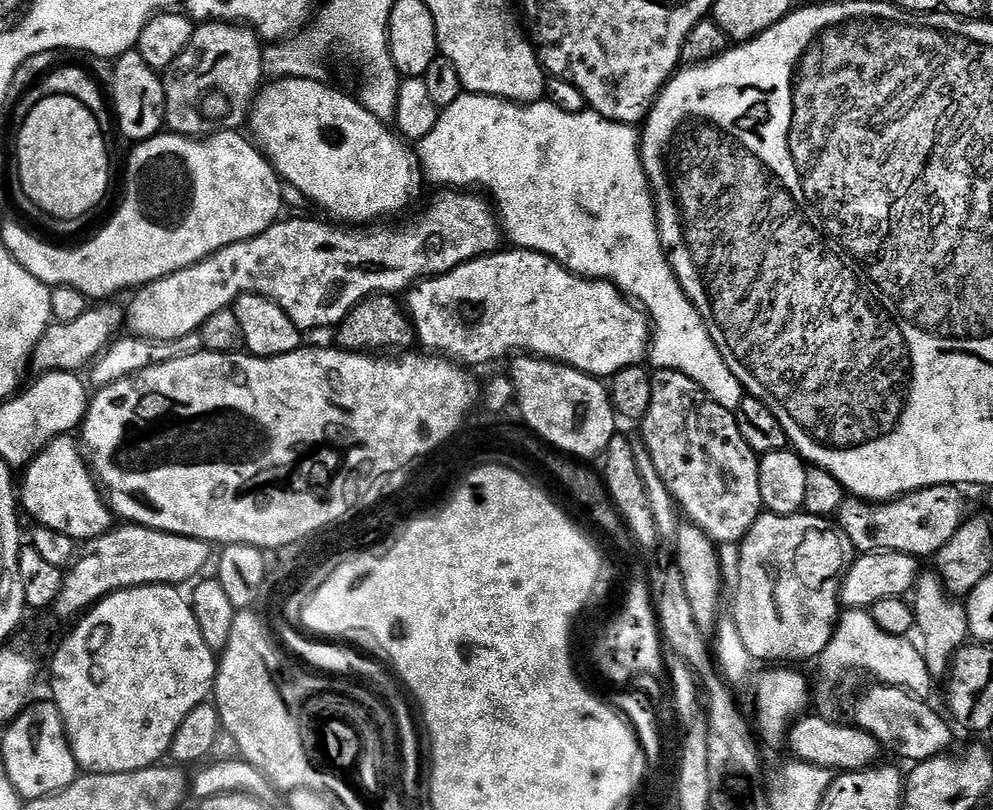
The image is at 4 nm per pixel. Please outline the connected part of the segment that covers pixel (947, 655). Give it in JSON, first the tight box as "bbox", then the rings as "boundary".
{"bbox":[910,570,969,675],"boundary":[[[935,570],[921,571],[916,586],[910,596],[912,613],[916,616],[915,631],[924,639],[922,651],[924,661],[933,675],[943,675],[949,668],[952,657],[959,648],[969,643],[968,619],[964,609],[965,601],[948,591],[939,573]]]}

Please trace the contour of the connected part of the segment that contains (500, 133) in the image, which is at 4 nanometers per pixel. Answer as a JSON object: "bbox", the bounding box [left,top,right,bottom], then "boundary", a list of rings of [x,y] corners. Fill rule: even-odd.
{"bbox":[418,94,745,410],"boundary":[[[465,94],[458,98],[458,102],[443,109],[439,113],[437,125],[430,131],[430,134],[426,134],[418,141],[418,163],[427,175],[429,172],[438,183],[444,184],[440,186],[464,186],[467,180],[472,184],[488,184],[489,190],[492,191],[493,197],[491,196],[491,199],[494,204],[494,199],[496,199],[497,205],[495,204],[495,207],[498,209],[499,223],[502,225],[503,231],[504,228],[508,231],[509,238],[513,240],[511,243],[515,247],[541,252],[544,256],[558,261],[563,268],[576,273],[577,276],[593,280],[607,280],[615,284],[625,297],[631,298],[633,301],[640,300],[636,302],[646,313],[647,319],[654,325],[654,331],[650,336],[650,361],[652,360],[653,364],[651,367],[656,370],[661,368],[678,370],[682,374],[686,374],[686,378],[690,378],[706,395],[714,398],[714,402],[718,402],[718,406],[733,410],[739,408],[740,403],[744,401],[745,390],[738,382],[738,378],[734,378],[730,366],[726,366],[714,338],[708,333],[708,327],[704,325],[704,320],[700,317],[699,310],[692,305],[692,300],[684,293],[683,286],[676,278],[676,271],[669,264],[664,247],[660,244],[660,229],[656,227],[654,197],[648,183],[648,176],[644,173],[644,163],[640,161],[640,136],[633,125],[617,124],[615,120],[608,120],[591,110],[570,114],[558,110],[558,106],[547,102],[518,104],[511,100],[502,100],[499,96]]]}

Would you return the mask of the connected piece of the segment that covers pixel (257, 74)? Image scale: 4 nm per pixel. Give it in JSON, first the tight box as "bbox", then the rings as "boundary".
{"bbox":[163,22,264,138],"boundary":[[[204,22],[193,31],[186,50],[163,73],[166,106],[164,119],[169,133],[177,136],[207,138],[218,132],[235,132],[249,123],[252,107],[262,87],[264,48],[251,28],[227,22]]]}

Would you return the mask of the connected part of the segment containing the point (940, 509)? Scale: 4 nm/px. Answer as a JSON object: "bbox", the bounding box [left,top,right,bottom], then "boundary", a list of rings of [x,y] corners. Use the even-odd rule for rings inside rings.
{"bbox":[838,484,964,558],"boundary":[[[939,484],[887,502],[848,498],[839,510],[838,523],[857,553],[897,552],[932,558],[964,524],[964,492],[963,487],[955,484]]]}

